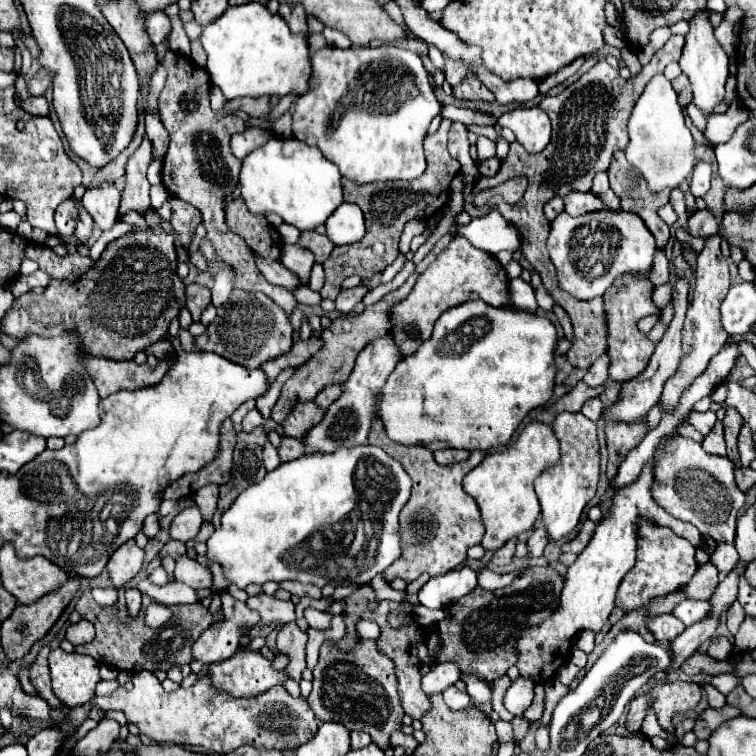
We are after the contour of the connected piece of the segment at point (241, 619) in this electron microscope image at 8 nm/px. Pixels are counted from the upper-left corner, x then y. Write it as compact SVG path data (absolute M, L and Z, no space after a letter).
M221 591L223 619L215 621L211 629L207 629L199 641L193 645L193 659L203 663L217 663L229 659L245 635L247 629L259 623L259 615L247 607L247 603L237 601L229 591Z

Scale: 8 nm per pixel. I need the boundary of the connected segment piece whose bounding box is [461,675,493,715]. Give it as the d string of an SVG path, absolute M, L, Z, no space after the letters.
M465 675L461 679L467 683L467 693L471 695L471 699L477 701L481 705L481 711L489 715L493 711L491 709L491 691L485 685L485 681L481 681L477 677L465 677Z

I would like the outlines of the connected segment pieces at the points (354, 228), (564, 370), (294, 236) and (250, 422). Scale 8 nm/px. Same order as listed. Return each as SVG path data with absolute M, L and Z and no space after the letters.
M343 203L335 213L327 219L327 237L335 245L349 245L361 241L365 235L365 221L363 213L355 203Z
M557 355L555 361L557 361L557 377L555 377L555 381L563 383L569 377L569 373L573 371L573 365L567 361L565 355Z
M281 223L281 225L277 227L277 231L279 231L279 235L281 235L281 239L283 239L285 243L297 243L297 239L299 239L299 235L301 235L299 229L295 229L293 225L287 225L287 223Z
M251 409L247 415L245 415L245 419L243 419L243 431L253 431L255 427L259 427L259 425L263 425L265 421L263 421L263 417L261 417L261 413L257 411L257 409Z

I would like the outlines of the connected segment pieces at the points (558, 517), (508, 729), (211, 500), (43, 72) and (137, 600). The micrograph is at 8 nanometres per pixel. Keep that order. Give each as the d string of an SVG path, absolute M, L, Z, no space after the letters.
M559 413L553 431L561 443L561 459L535 481L535 493L541 503L541 521L547 537L549 541L559 541L577 527L585 505L595 497L599 479L599 441L597 425L583 413Z
M499 720L495 723L500 743L514 742L513 728L510 722Z
M205 485L205 487L201 487L201 489L197 489L193 493L193 499L199 505L205 521L213 519L213 513L217 509L217 495L219 495L219 487L217 485Z
M39 69L37 75L29 81L29 93L31 95L45 95L45 91L51 87L53 75L47 69Z
M129 589L125 598L130 615L136 616L142 608L142 593L138 589Z

